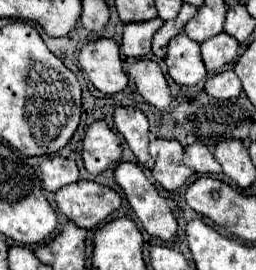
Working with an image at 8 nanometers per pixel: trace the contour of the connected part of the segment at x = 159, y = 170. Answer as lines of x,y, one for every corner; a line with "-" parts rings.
156,138
150,142
150,152
156,160
156,166
152,168
152,176
164,190
172,192
180,188
194,174
194,170
182,164
184,148
180,142

